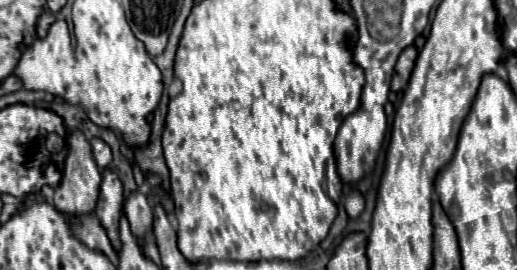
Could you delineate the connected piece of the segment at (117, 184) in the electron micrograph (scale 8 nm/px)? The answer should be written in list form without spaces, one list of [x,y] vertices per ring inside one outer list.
[[[103,168],[103,182],[101,182],[101,194],[97,202],[97,216],[101,220],[101,226],[105,228],[111,246],[115,252],[121,250],[121,240],[119,240],[119,216],[123,208],[123,186],[113,168]]]

